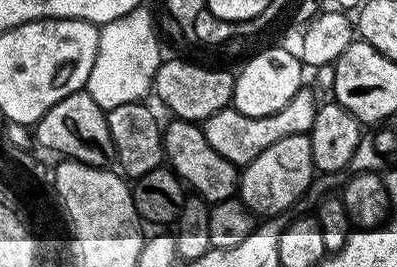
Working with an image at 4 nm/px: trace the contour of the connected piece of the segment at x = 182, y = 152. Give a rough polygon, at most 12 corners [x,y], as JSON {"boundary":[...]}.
{"boundary":[[195,121],[162,128],[162,151],[191,193],[231,199],[240,172]]}

